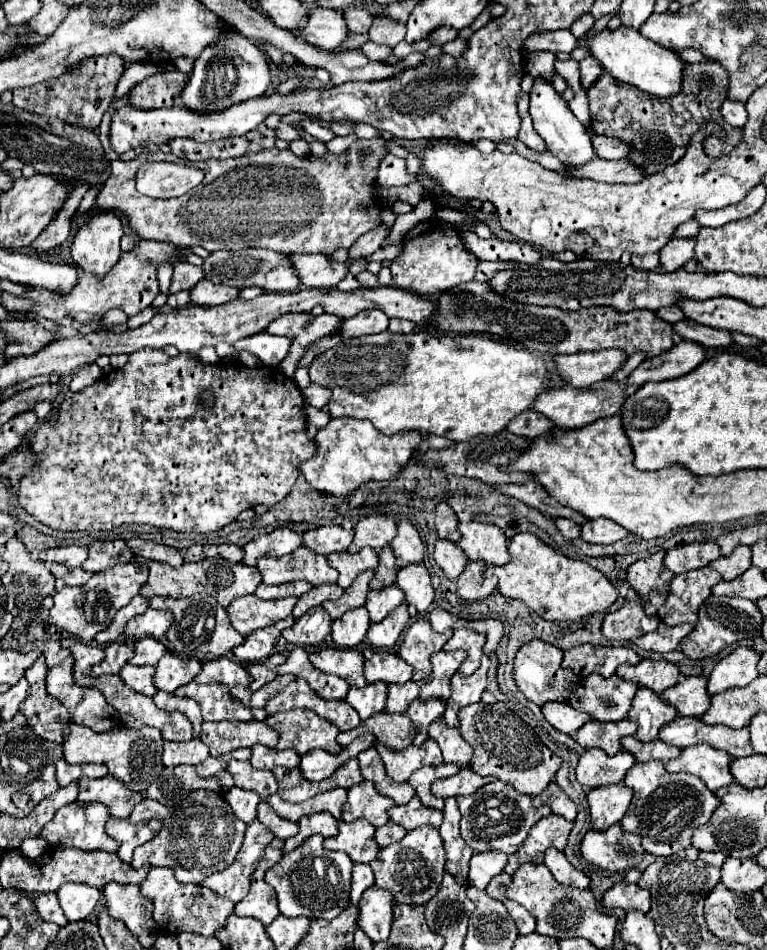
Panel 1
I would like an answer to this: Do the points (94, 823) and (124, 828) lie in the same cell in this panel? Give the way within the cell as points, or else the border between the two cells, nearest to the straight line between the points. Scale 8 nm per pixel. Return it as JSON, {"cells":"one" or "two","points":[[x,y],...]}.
{"cells":"two","points":[[111,816],[105,824],[105,830],[110,837],[119,841],[120,846],[117,853]]}

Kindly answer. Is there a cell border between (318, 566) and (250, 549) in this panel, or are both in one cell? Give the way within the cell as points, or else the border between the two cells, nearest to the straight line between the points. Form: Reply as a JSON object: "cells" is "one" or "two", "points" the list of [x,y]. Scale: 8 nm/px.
{"cells":"two","points":[[256,566],[258,559],[261,559],[262,557],[283,557],[284,555],[290,555],[290,553],[294,553],[296,549],[299,549],[303,546]]}

